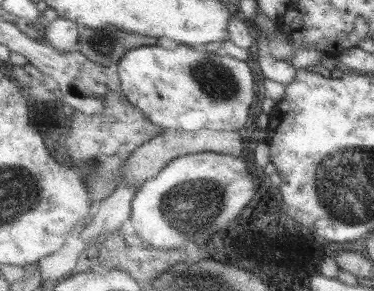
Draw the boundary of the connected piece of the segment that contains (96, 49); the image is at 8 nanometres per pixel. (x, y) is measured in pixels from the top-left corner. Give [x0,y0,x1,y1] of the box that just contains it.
[79,24,160,68]

